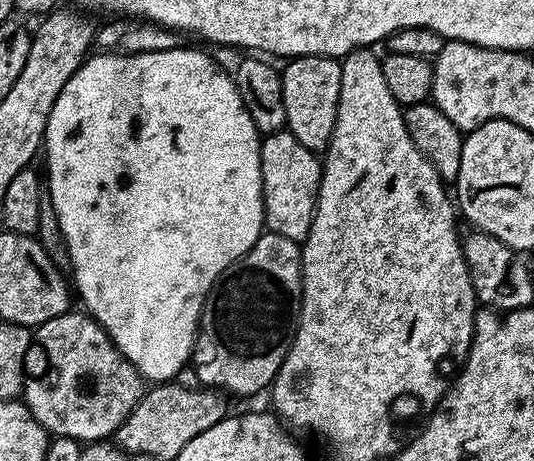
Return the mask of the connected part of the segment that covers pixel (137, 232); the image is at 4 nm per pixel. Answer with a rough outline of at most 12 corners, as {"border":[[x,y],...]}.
{"border":[[197,48],[93,54],[45,127],[84,311],[149,382],[265,228]]}

